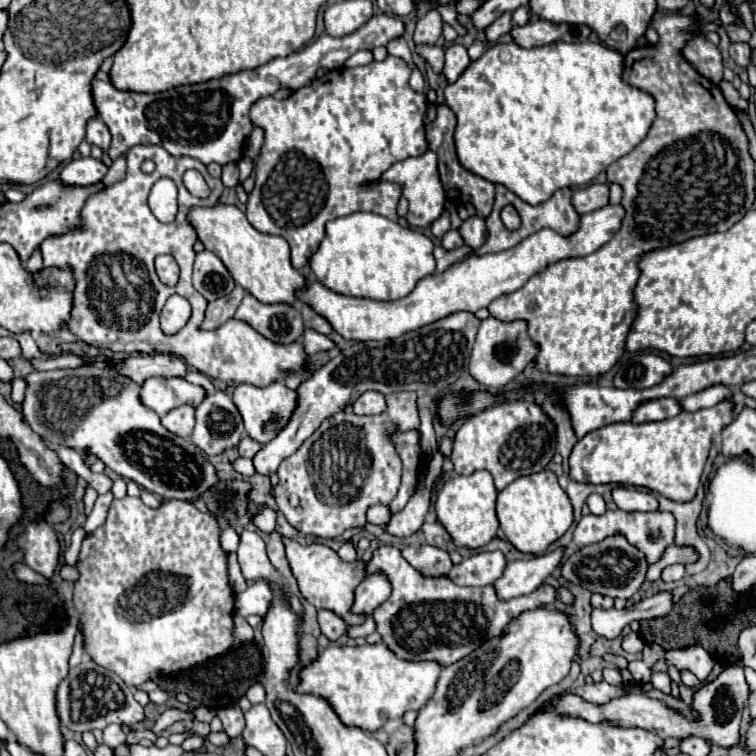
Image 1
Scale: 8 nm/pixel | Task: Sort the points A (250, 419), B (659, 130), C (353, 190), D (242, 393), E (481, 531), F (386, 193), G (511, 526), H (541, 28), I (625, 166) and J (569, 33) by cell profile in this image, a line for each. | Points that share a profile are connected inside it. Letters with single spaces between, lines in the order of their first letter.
A D
B I
C F
E
G
H J

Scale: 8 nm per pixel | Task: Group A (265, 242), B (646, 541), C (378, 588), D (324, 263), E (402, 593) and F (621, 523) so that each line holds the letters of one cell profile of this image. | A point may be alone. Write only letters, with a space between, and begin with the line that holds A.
A
B F
C
D
E

